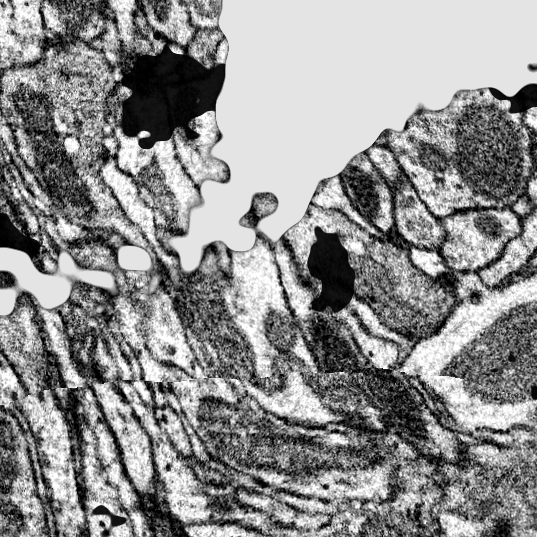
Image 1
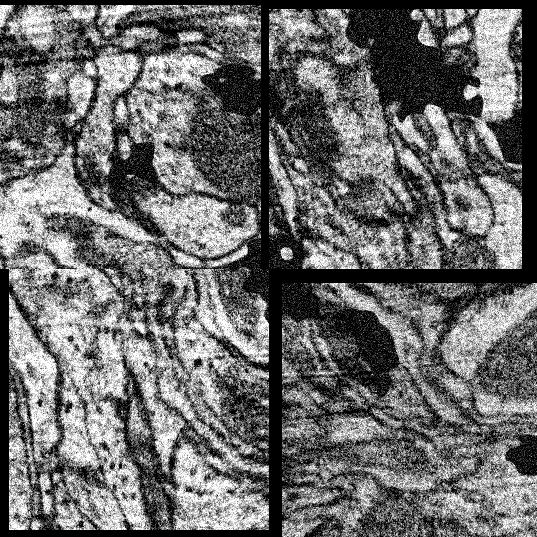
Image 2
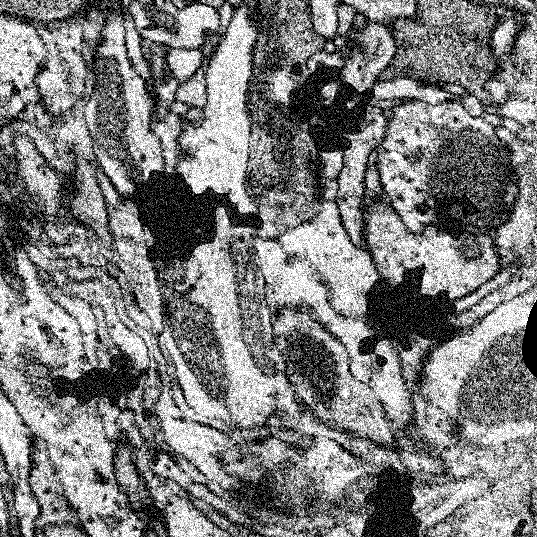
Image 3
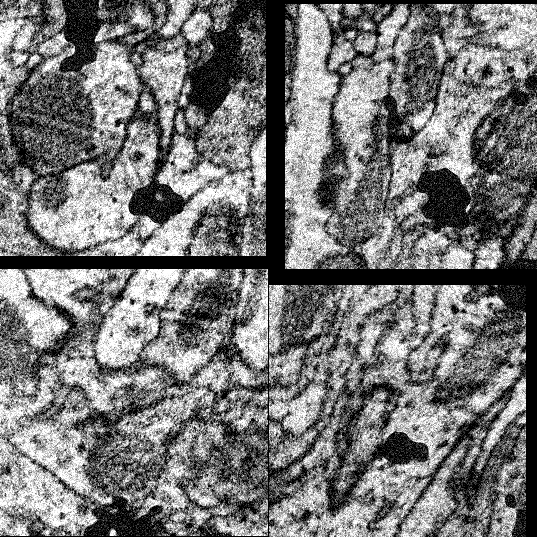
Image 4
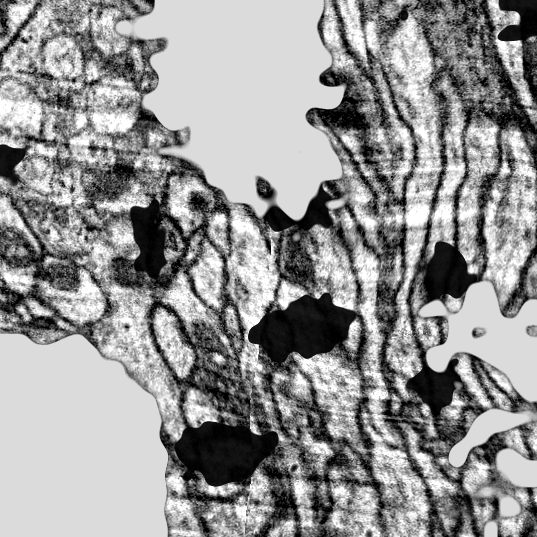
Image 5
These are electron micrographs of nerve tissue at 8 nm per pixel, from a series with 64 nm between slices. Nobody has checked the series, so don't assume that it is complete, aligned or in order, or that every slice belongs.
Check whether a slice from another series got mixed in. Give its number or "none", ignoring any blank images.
5

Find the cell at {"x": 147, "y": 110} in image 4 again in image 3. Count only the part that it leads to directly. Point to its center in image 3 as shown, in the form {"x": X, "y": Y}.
{"x": 373, "y": 183}

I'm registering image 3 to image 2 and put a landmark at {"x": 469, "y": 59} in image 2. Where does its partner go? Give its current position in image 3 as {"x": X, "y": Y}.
{"x": 200, "y": 119}

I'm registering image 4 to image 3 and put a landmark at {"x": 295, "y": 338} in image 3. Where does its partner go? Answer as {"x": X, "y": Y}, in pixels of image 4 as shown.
{"x": 217, "y": 294}

